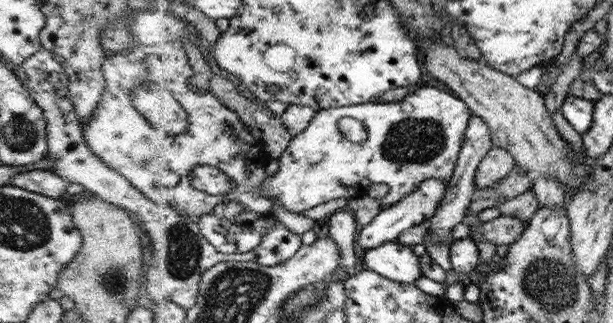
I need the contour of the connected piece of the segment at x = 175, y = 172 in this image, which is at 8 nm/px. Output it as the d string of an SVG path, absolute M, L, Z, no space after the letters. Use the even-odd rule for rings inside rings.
M179 35L178 37L166 41L138 40L130 50L117 53L117 55L115 56L105 57L105 60L102 62L102 69L106 80L105 90L102 94L99 106L97 106L97 109L95 109L95 114L93 114L93 118L89 118L89 124L85 124L85 128L82 128L82 132L83 137L85 138L85 145L87 145L87 147L91 149L91 153L95 154L95 156L98 156L108 168L111 168L112 170L115 170L118 174L121 174L121 176L123 176L133 187L138 188L139 192L142 192L149 200L159 203L171 203L171 205L173 207L176 207L180 212L188 216L192 216L194 219L197 219L204 214L214 212L214 209L223 200L225 202L237 201L246 204L249 210L253 212L265 214L272 213L273 201L271 201L269 197L261 194L262 188L264 187L263 185L265 185L267 178L269 178L269 174L267 174L267 166L271 164L272 157L270 156L269 152L265 150L265 144L263 144L262 140L255 138L255 136L251 134L253 125L247 122L243 122L239 113L233 111L230 107L227 107L227 104L223 103L223 101L221 101L221 99L219 99L219 97L217 97L217 95L212 91L208 90L205 93L200 93L199 91L194 92L191 89L191 85L189 86L189 80L191 80L191 78L195 76L195 70L193 70L193 66L191 66L191 60L189 60L189 54L187 54L187 48L185 47L185 40L183 35ZM141 83L147 83L148 85L157 84L159 86L164 86L165 84L167 84L168 86L171 86L171 89L174 91L175 97L181 102L181 105L183 105L183 107L189 112L190 128L188 129L188 131L186 131L184 134L173 135L170 134L167 130L159 131L158 129L153 129L146 122L145 118L133 107L132 104L132 90ZM199 166L213 166L219 168L220 170L223 170L225 173L229 174L229 177L231 177L231 179L235 181L235 183L237 183L236 189L228 195L219 197L209 194L204 190L199 190L193 185L192 182L192 171L196 168L199 168Z

